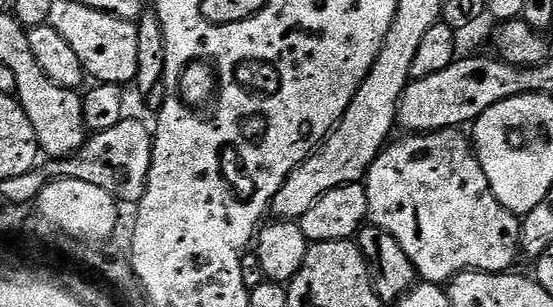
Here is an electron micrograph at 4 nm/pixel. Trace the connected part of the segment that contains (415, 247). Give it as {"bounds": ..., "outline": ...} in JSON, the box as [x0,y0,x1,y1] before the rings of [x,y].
{"bounds":[364,129,521,285],"outline":[[[450,129],[447,131],[430,131],[428,133],[409,133],[397,144],[386,146],[385,150],[378,155],[377,160],[369,167],[369,174],[364,180],[367,201],[369,202],[368,222],[374,227],[383,229],[399,241],[403,253],[407,253],[409,260],[413,262],[413,268],[417,270],[418,276],[426,283],[438,285],[448,284],[459,273],[464,271],[491,271],[494,273],[505,273],[516,259],[519,259],[519,244],[521,242],[521,225],[518,216],[512,215],[491,193],[491,185],[487,181],[487,173],[483,173],[483,165],[477,159],[476,150],[471,142],[470,136],[461,129]]]}

